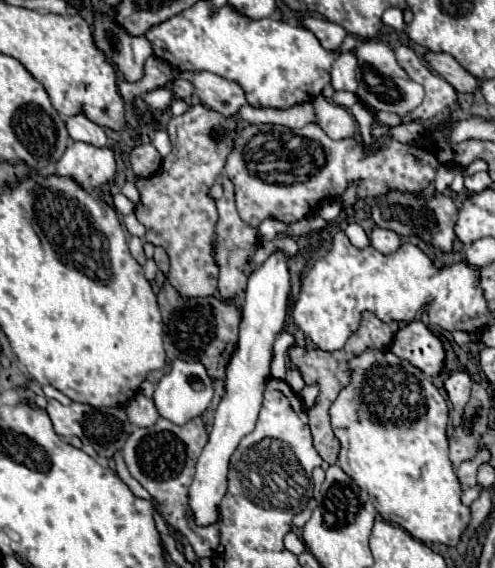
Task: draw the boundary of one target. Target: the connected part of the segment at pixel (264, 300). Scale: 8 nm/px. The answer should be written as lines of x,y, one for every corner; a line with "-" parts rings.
282,253
270,255
248,279
246,301
242,307
242,323
240,323
240,339
236,351
226,369
224,381
224,397
218,403
214,413
214,427
210,433
210,441
204,447
202,455
196,463
196,475
190,487
190,507
198,525
210,525
218,517
218,505
226,493
226,475
228,461
248,433
254,431
266,383
270,379
270,363
274,357
274,339
284,327
286,311
288,311
288,293
290,293
290,275
286,257

